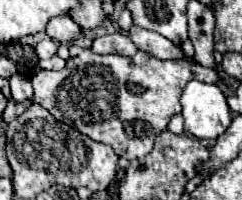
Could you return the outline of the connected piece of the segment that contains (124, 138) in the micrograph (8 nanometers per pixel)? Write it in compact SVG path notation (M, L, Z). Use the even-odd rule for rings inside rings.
M89 48L83 50L79 56L69 58L67 66L59 72L47 72L41 70L32 79L34 101L47 108L59 122L73 126L81 134L87 134L89 138L113 146L113 150L119 156L125 156L127 160L143 158L153 148L153 140L159 132L163 132L171 120L173 114L181 112L181 92L189 84L189 80L203 80L203 82L217 82L219 76L213 68L205 68L201 64L189 64L189 62L173 62L173 60L159 60L151 54L137 52L133 58L111 54L111 56L99 56L91 52Z

